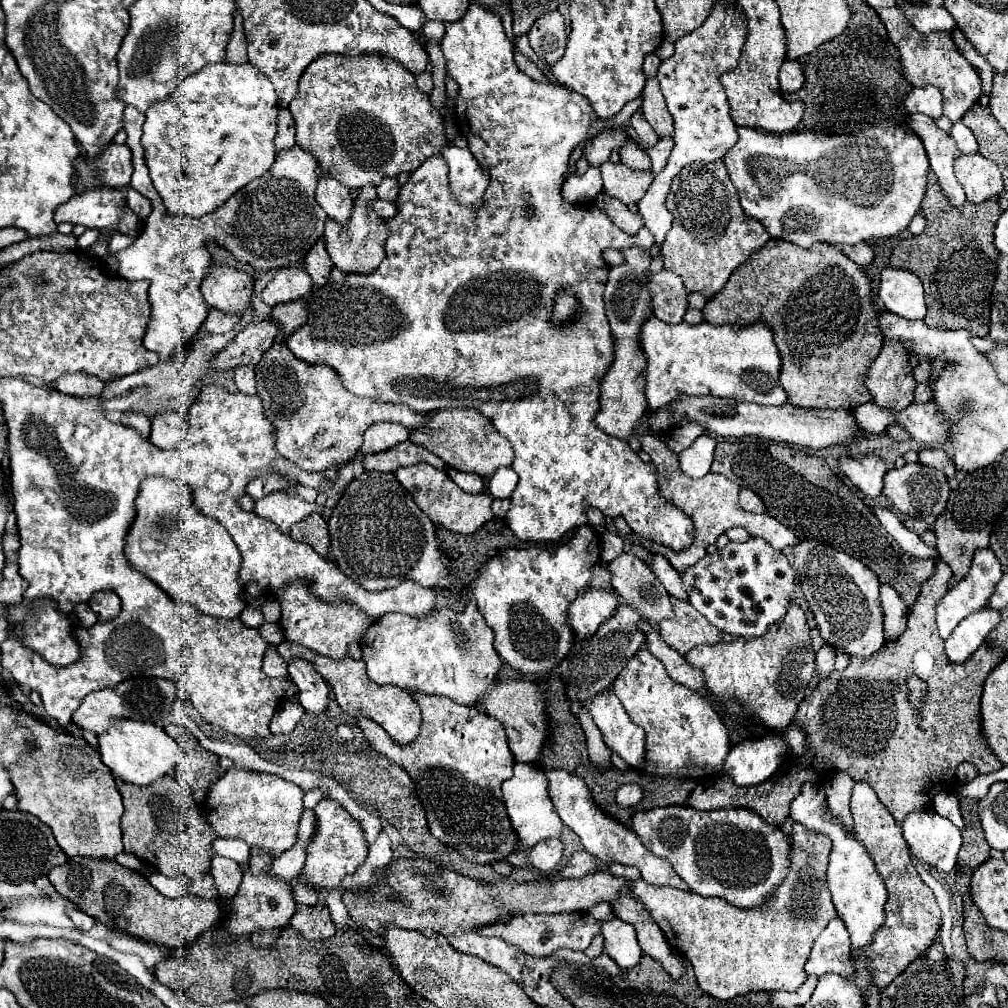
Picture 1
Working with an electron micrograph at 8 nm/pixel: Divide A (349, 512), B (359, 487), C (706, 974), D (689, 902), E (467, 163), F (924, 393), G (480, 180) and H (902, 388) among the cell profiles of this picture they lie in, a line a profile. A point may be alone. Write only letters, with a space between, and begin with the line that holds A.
A B
C D
E G
F
H

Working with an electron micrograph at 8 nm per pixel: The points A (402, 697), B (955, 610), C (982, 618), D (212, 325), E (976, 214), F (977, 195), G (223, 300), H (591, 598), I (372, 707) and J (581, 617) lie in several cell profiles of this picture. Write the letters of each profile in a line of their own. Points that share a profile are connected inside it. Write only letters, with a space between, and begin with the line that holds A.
A I
B
C
D
E
F
G
H J

